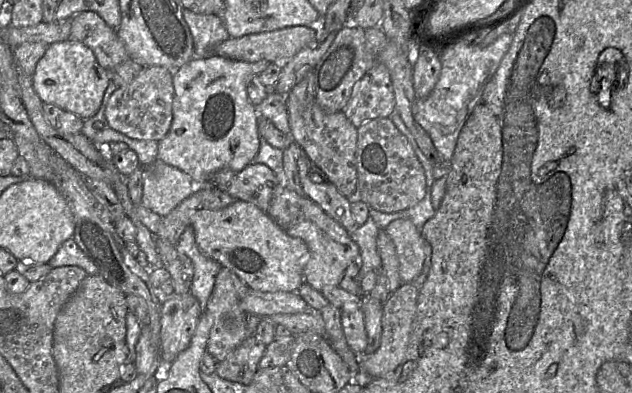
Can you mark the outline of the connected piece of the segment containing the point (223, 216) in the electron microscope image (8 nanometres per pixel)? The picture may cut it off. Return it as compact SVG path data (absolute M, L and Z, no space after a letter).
M237 199L229 206L210 210L202 208L191 218L195 241L200 251L233 271L249 288L265 292L296 292L305 282L303 270L309 256L307 244L298 237L288 235L267 214L251 202Z

